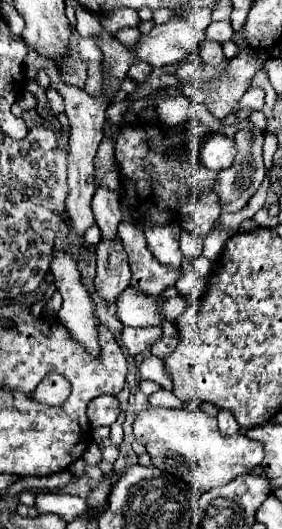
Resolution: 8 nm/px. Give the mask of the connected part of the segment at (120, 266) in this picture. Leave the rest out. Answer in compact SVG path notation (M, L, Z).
M118 235L114 239L102 239L96 245L96 261L98 261L94 277L96 291L106 301L114 301L116 295L122 293L130 283L128 255Z

